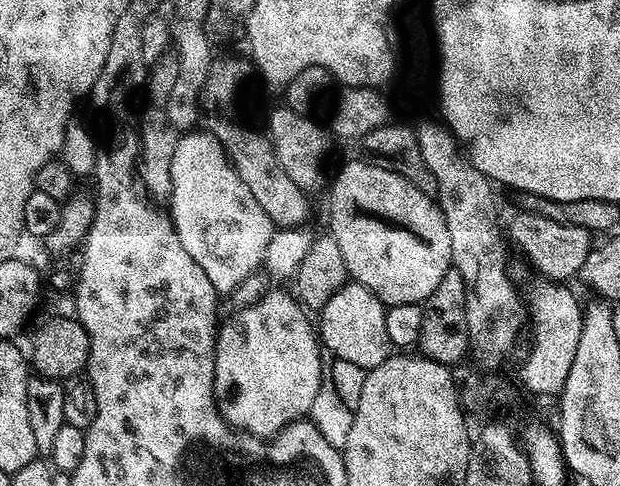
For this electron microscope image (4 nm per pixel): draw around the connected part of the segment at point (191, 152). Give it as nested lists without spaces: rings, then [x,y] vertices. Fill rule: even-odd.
[[[185,132],[178,139],[178,147],[174,147],[170,216],[173,227],[178,231],[178,239],[182,239],[182,247],[190,251],[190,259],[194,259],[194,263],[198,263],[202,271],[206,271],[206,279],[214,283],[217,294],[228,295],[238,287],[238,283],[245,281],[250,274],[263,266],[266,247],[270,247],[274,226],[270,215],[266,215],[266,211],[258,207],[254,195],[250,195],[250,187],[242,183],[215,132],[200,132]]]

